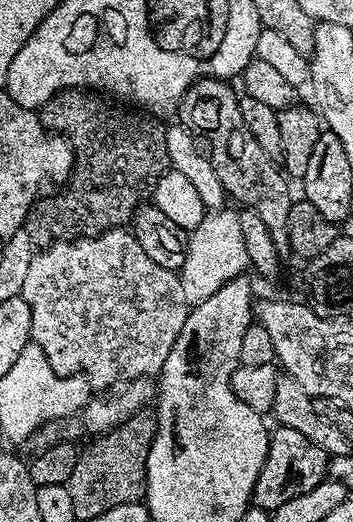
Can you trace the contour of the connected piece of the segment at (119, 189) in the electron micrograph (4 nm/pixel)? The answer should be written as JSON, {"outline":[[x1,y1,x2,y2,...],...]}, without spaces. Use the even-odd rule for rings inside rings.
{"outline":[[66,88,49,98,49,102,45,102,42,108,38,109,39,120,44,128,67,141,71,153,75,155,75,164,71,168,70,176,60,187,64,188,56,196,40,195,29,210,25,231,36,245,46,246,64,238,93,236,111,228,124,227,135,215,136,208,144,203,146,196,143,195,146,192,148,195,149,190,154,189,156,182,168,167,167,128,159,125,162,123,158,119,142,111,126,112,125,109,118,108,123,106,110,102,115,103,91,90]]}

